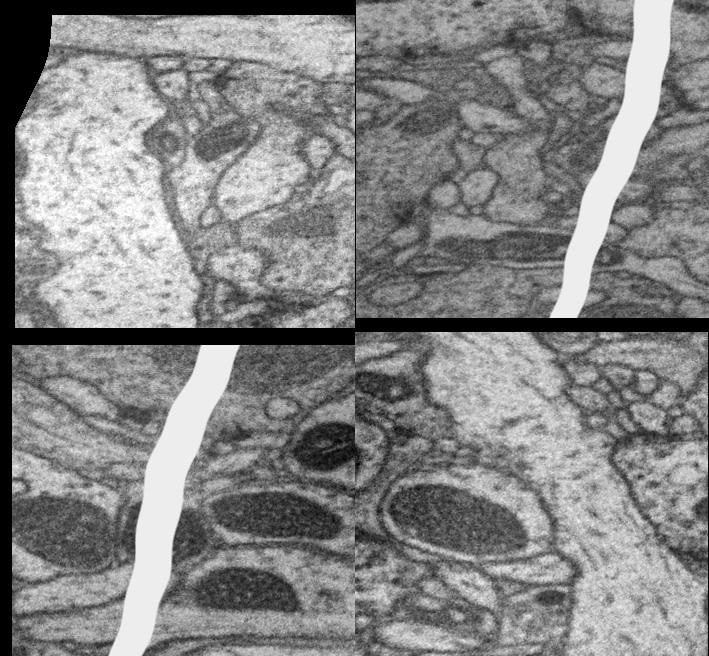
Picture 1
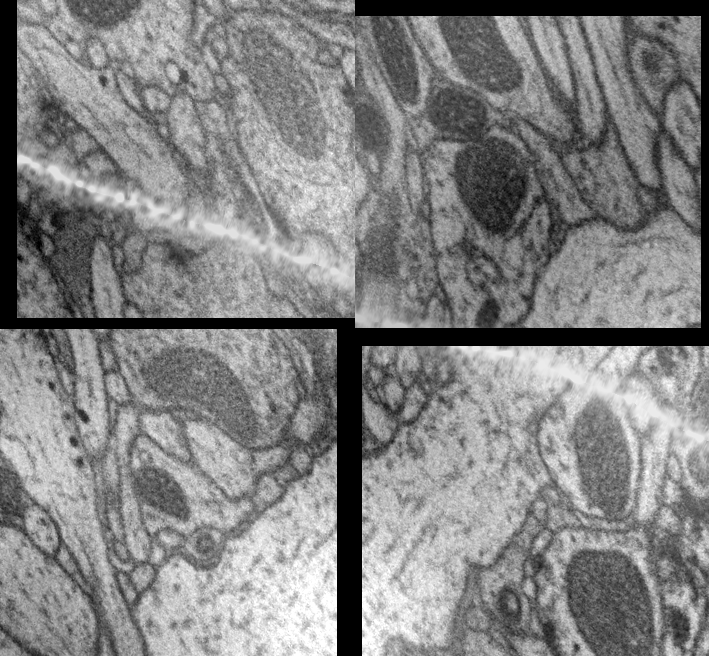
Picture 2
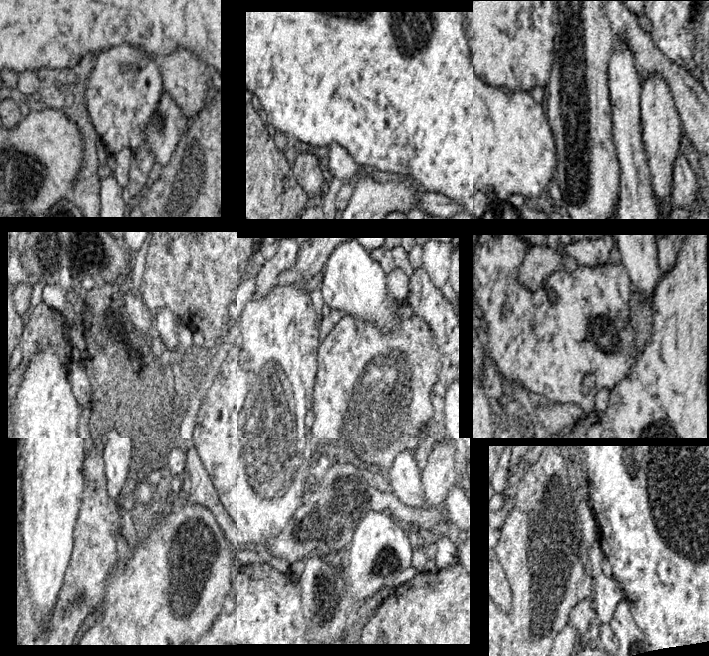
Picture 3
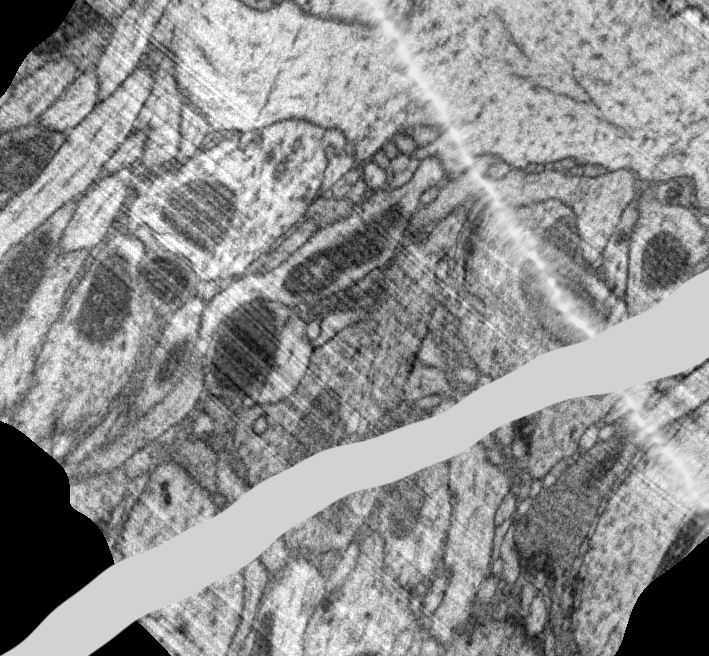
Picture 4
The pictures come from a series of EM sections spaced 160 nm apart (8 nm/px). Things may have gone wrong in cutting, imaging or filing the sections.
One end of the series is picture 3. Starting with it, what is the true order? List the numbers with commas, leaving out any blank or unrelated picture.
3, 4, 2, 1

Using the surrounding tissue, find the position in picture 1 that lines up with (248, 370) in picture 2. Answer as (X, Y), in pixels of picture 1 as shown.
(314, 255)

